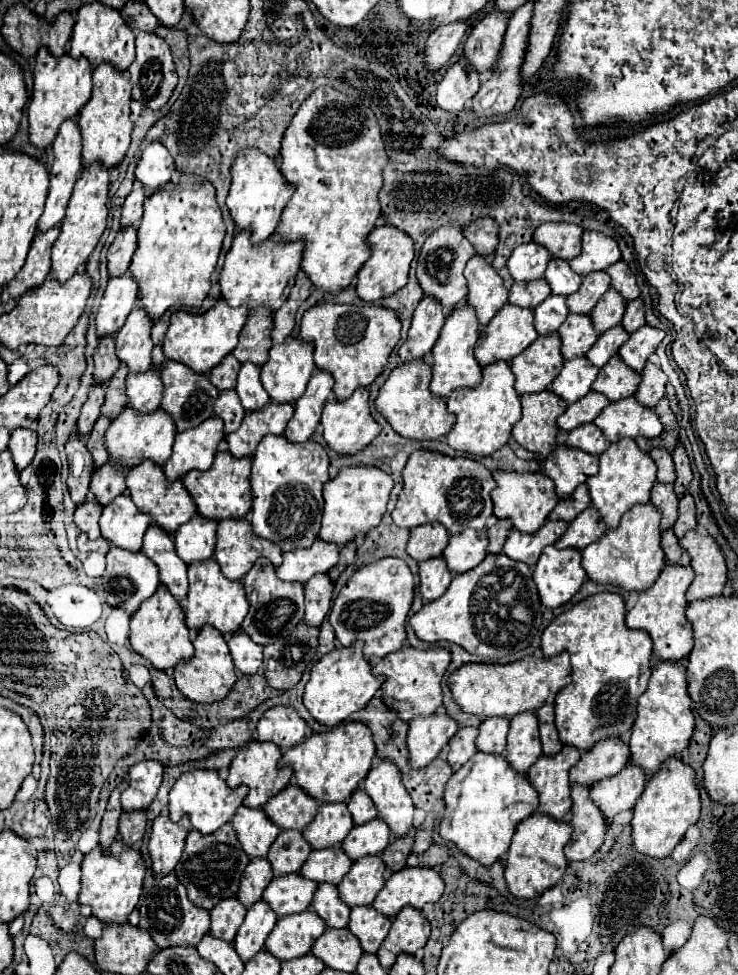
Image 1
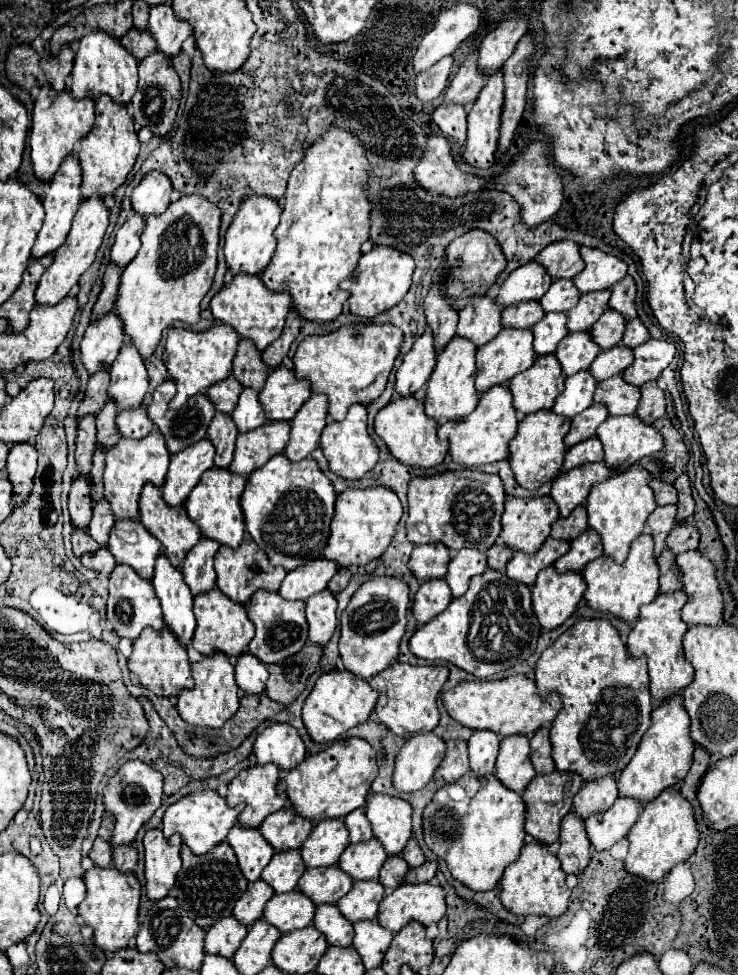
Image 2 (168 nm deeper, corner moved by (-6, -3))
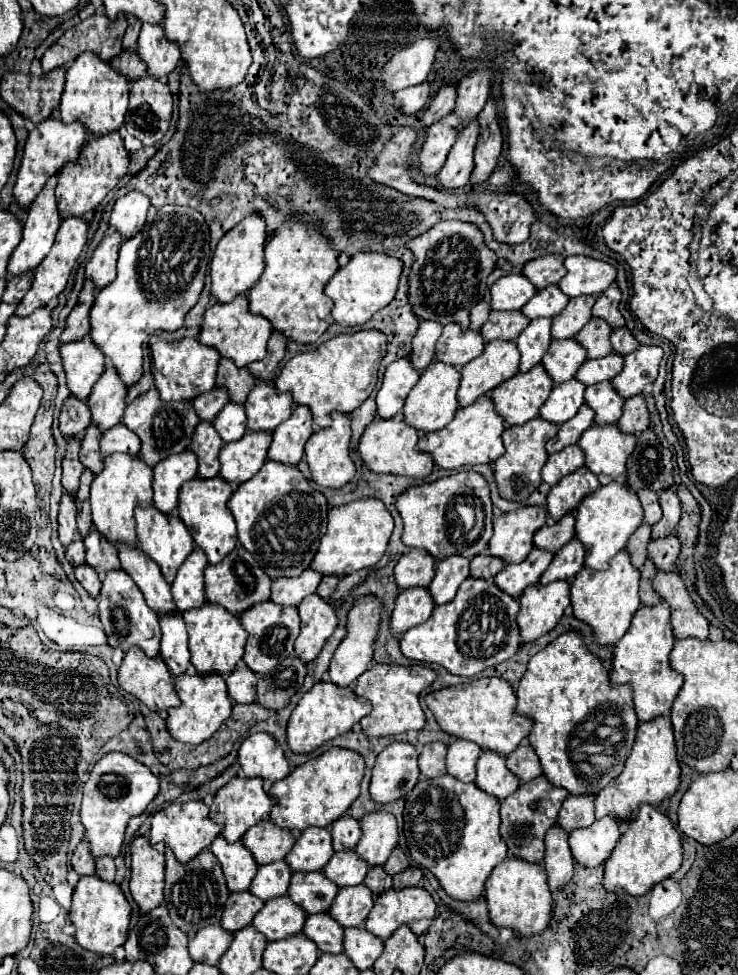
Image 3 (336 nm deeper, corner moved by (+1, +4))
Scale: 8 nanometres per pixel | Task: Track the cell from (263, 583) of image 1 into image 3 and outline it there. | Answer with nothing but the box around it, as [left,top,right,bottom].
[240,601,300,673]

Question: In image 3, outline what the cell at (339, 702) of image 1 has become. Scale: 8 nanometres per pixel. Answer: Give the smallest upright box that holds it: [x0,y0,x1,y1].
[288,681,372,753]

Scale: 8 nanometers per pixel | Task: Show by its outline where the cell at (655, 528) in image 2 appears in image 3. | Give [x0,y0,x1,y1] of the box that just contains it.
[626,523,652,569]

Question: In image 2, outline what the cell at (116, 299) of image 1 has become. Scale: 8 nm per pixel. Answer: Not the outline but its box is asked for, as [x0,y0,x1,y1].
[79,312,125,376]

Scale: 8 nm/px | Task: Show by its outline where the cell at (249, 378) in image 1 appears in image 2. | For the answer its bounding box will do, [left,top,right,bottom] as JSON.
[231,388,265,434]

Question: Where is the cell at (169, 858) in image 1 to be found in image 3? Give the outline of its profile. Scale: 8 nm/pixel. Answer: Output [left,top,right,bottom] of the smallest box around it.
[130,835,164,913]

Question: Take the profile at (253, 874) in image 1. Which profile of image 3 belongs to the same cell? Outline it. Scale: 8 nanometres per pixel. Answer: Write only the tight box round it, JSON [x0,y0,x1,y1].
[220,891,264,933]

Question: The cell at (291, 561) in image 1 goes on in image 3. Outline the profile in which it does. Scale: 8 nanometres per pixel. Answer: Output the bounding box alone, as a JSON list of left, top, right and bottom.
[272,569,322,605]

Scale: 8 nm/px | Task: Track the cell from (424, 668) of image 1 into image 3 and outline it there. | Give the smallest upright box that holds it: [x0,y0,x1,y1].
[356,663,436,737]

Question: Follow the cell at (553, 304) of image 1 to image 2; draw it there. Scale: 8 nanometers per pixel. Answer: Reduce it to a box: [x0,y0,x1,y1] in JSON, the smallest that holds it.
[533,312,567,356]

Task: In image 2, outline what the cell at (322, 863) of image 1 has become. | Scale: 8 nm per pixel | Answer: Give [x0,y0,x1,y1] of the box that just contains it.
[297,866,353,906]

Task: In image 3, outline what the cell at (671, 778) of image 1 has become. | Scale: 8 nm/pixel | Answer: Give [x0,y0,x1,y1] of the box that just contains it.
[604,805,682,895]

